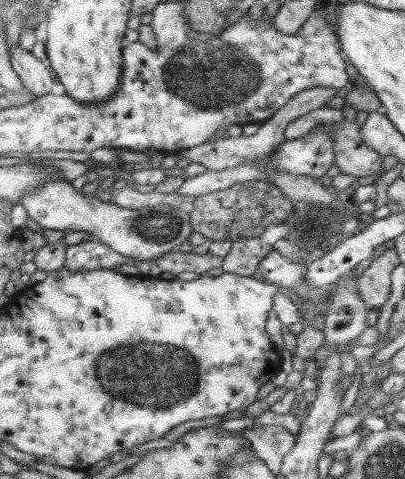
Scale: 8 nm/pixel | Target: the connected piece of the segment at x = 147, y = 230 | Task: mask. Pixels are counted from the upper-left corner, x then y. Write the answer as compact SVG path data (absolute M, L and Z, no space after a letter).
M51 174L35 190L23 196L23 207L44 229L63 232L84 232L106 244L115 252L132 260L155 260L168 252L177 251L195 232L191 225L190 209L178 209L166 204L134 210L114 202L102 202L97 196L78 192L62 174Z

